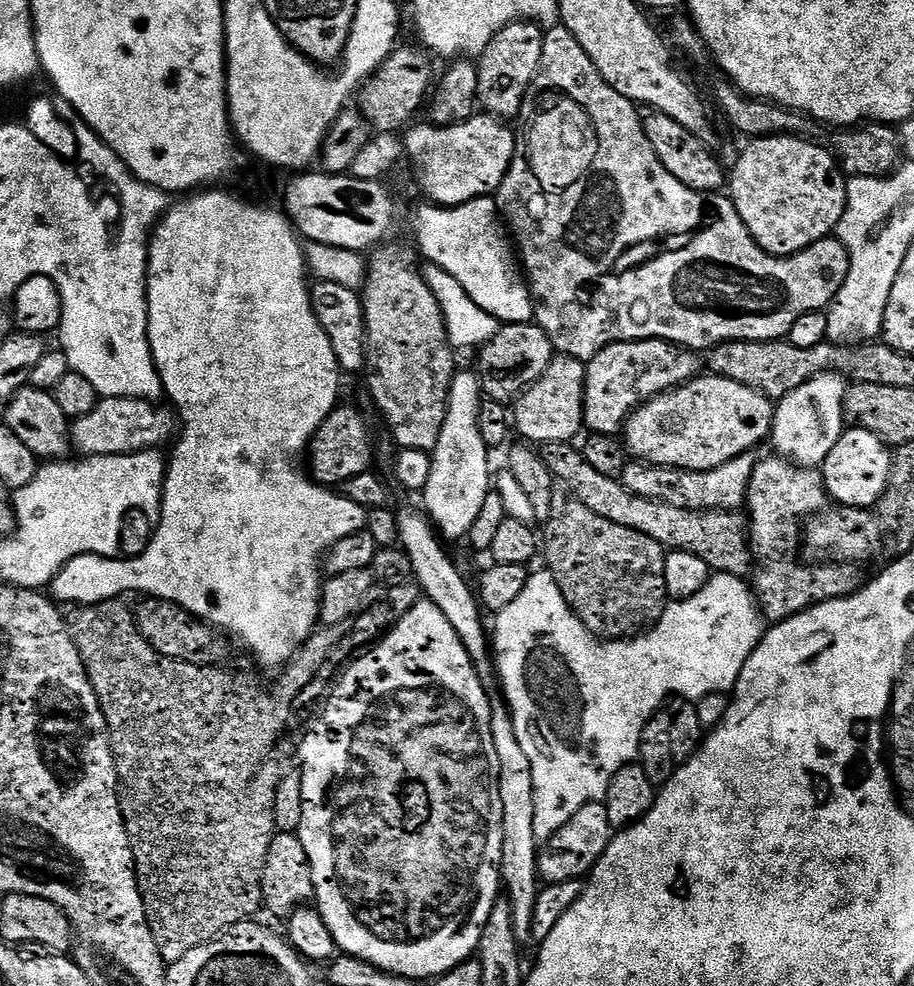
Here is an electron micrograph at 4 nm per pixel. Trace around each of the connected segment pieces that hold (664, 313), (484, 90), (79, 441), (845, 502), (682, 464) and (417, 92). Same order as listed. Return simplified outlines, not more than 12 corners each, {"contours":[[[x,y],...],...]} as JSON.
{"contours":[[[650,138],[600,188],[494,193],[535,323],[782,340],[848,277],[839,238],[756,245]],[[508,24],[478,58],[478,104],[516,116],[545,29]],[[97,399],[71,421],[84,458],[127,456],[173,439],[156,402]],[[852,426],[824,460],[828,495],[845,508],[875,509],[894,456]],[[711,374],[641,404],[629,457],[705,472],[772,434],[773,401]],[[397,47],[364,81],[358,111],[399,133],[434,84],[429,53]]]}

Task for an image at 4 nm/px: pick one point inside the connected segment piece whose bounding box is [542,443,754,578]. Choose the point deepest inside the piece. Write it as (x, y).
(719, 539)

